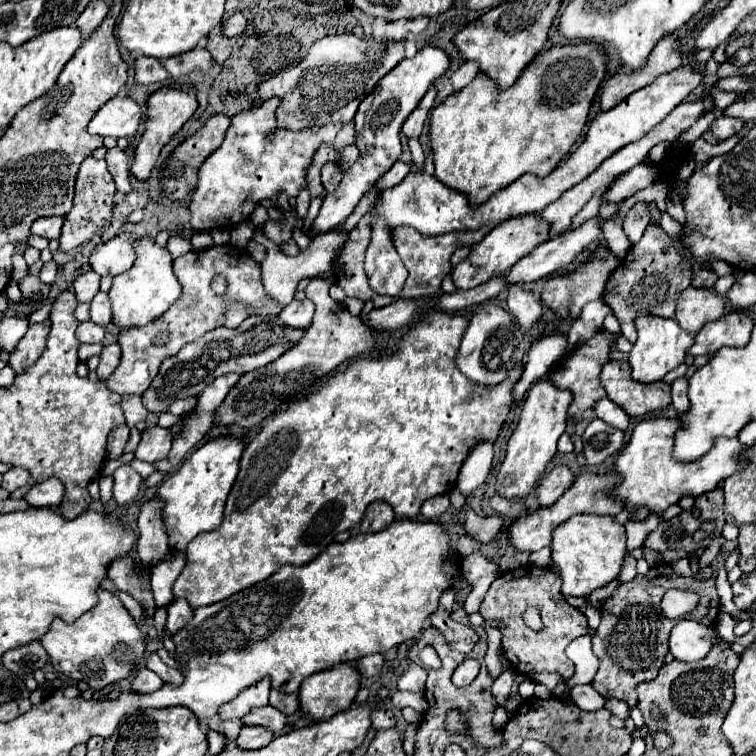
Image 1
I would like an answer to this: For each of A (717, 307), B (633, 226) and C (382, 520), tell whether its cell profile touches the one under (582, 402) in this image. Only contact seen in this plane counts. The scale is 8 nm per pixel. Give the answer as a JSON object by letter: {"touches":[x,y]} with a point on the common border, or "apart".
{"A":"apart","B":"apart","C":"apart"}

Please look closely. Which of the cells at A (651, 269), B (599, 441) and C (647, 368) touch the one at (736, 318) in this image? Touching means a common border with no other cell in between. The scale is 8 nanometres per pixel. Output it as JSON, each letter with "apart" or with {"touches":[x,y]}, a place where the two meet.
{"A":"apart","B":"apart","C":{"touches":[689,346]}}

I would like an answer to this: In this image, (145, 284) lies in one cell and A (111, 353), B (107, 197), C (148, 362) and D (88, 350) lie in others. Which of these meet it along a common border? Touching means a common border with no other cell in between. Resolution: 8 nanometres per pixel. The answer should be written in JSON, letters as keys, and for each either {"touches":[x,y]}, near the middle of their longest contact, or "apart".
{"A":"apart","B":"apart","C":{"touches":[167,308]},"D":"apart"}

